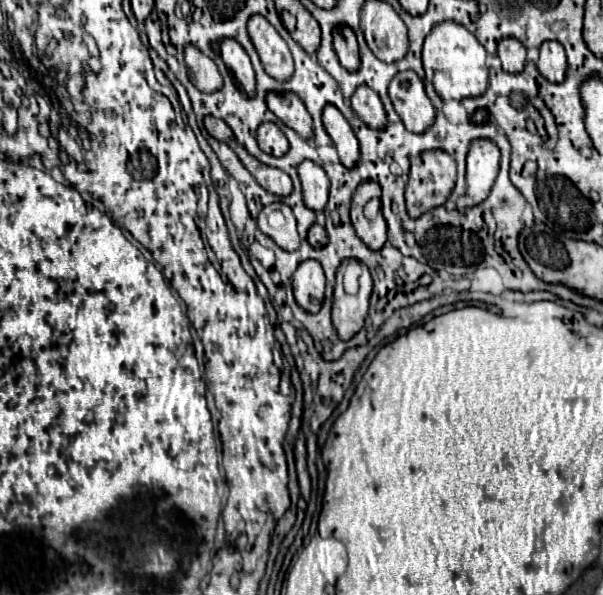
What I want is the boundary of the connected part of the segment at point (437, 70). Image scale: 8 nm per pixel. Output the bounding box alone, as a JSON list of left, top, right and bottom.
[422,20,488,100]

